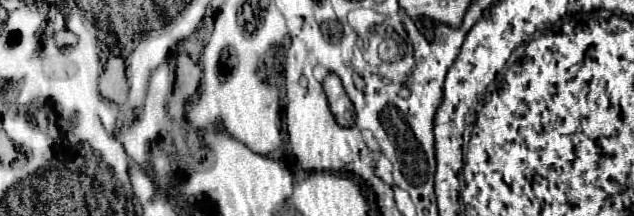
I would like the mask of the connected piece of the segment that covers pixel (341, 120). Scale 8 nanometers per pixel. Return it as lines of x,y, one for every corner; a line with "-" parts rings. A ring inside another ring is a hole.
327,73
325,81
323,81
323,89
327,93
327,99
329,99
329,107
331,107
331,113
335,115
337,123
347,127
347,125
353,125
353,119
355,119
355,109
353,109
353,103
349,99
349,95
345,93
343,89
343,83
339,81
339,77
335,73

